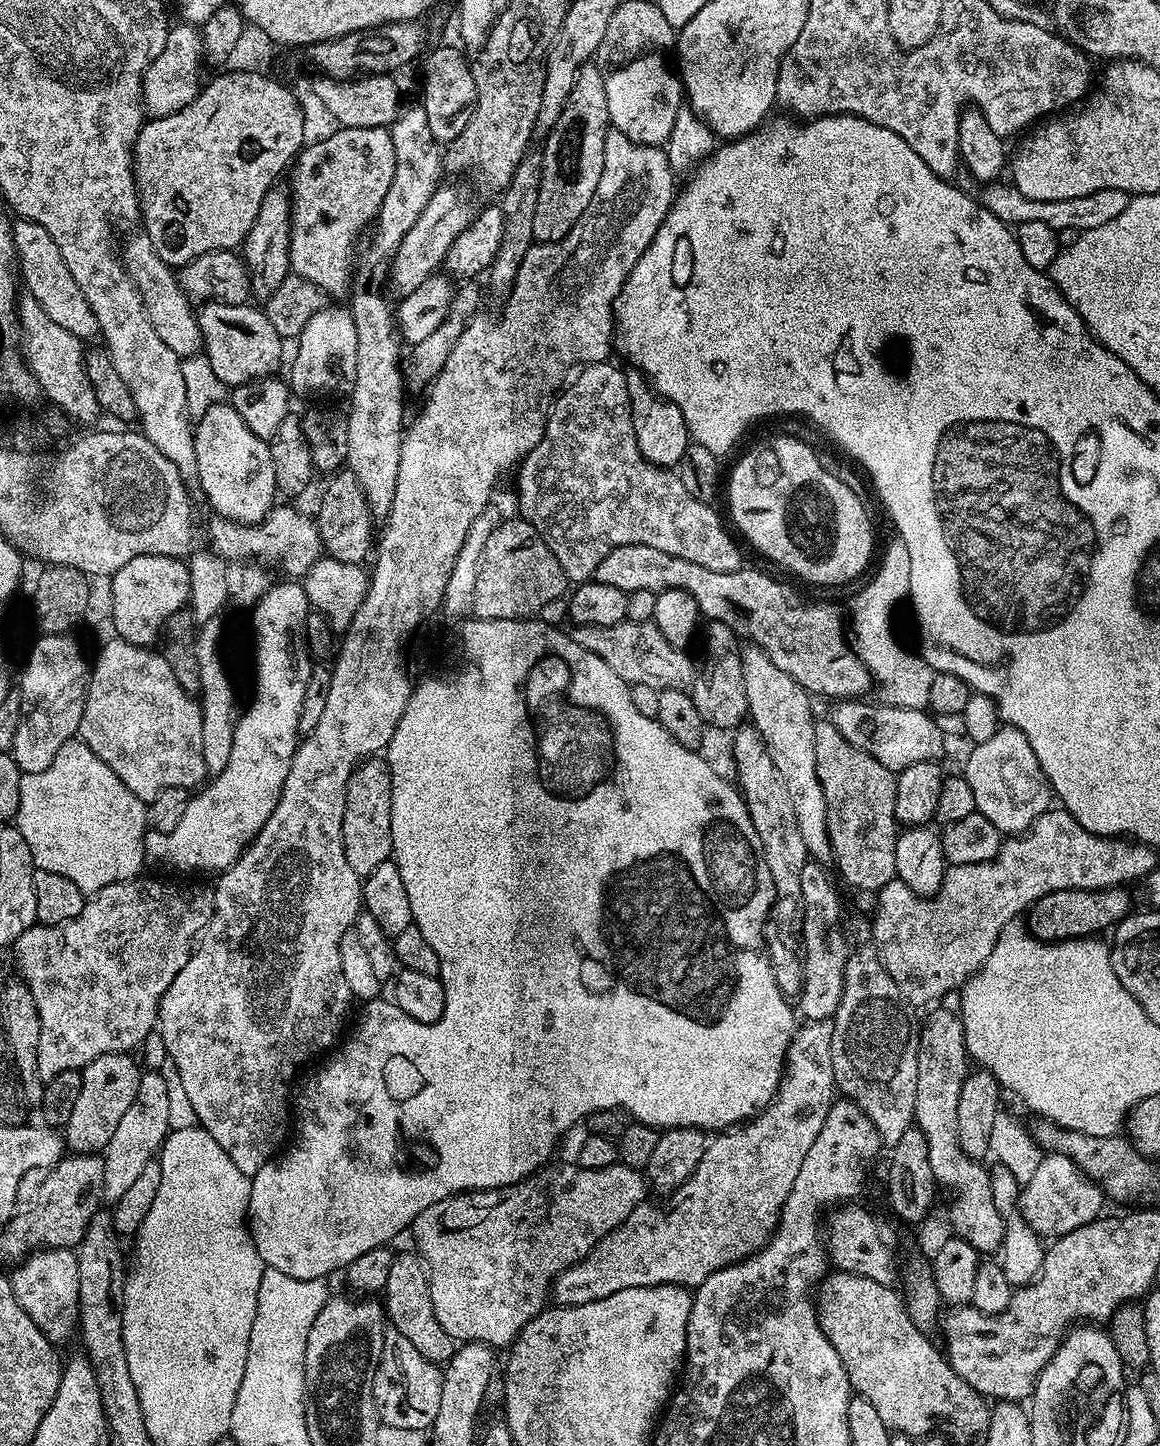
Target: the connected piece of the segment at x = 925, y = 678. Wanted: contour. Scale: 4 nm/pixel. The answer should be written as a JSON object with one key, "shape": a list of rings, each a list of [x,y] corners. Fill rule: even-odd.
{"shape":[[[893,538],[878,564],[879,560],[872,581],[852,600],[850,640],[856,655],[868,667],[868,673],[878,685],[878,692],[880,688],[879,699],[883,703],[892,704],[895,708],[924,710],[930,702],[930,685],[936,673],[926,663],[923,655],[915,651],[907,652],[892,633],[892,607],[900,599],[903,601],[910,590],[910,550],[906,550],[906,542]]]}

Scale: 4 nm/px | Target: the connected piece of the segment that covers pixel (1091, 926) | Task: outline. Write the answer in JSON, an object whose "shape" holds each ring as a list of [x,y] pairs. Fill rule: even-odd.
{"shape":[[[1127,887],[1103,888],[1102,890],[1058,890],[1038,898],[1026,913],[1026,927],[1037,940],[1059,942],[1092,938],[1096,932],[1107,933],[1133,911],[1132,896]]]}

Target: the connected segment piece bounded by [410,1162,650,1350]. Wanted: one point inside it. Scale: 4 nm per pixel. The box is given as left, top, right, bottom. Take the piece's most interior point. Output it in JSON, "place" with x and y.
{"place":[491,1256]}

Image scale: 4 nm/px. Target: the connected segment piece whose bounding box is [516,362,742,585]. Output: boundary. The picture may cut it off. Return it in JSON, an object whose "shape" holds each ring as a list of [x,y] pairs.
{"shape":[[[612,362],[586,364],[571,377],[569,388],[561,387],[555,393],[552,409],[547,409],[544,418],[542,438],[518,465],[520,477],[516,480],[516,496],[520,499],[519,515],[538,530],[554,558],[558,558],[565,581],[573,585],[593,579],[598,562],[602,562],[610,550],[627,544],[654,546],[654,550],[662,550],[662,554],[674,554],[674,558],[696,562],[706,570],[738,570],[742,566],[740,548],[732,541],[733,533],[724,529],[715,507],[694,498],[682,486],[675,471],[659,468],[642,458],[634,438],[630,394],[626,390],[624,373],[623,367],[615,368]]]}

